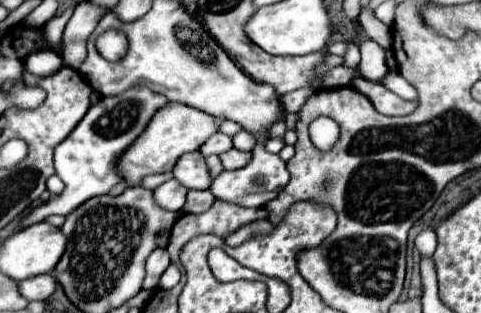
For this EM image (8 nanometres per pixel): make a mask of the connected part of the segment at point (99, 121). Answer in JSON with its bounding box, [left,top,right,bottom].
[18,88,168,228]

